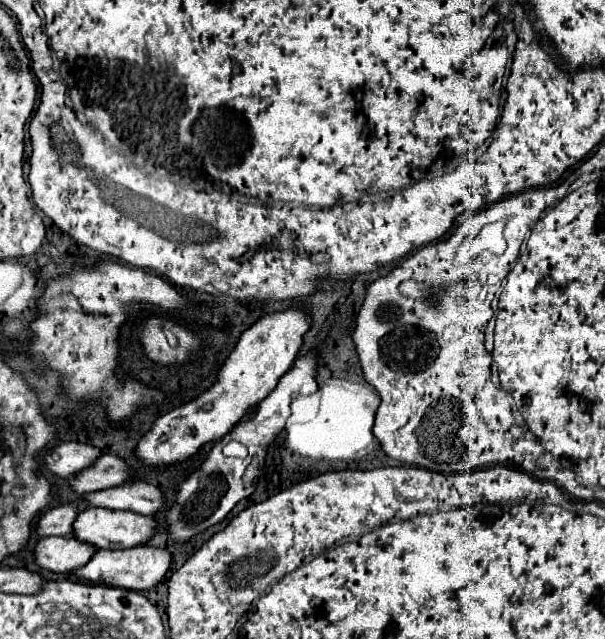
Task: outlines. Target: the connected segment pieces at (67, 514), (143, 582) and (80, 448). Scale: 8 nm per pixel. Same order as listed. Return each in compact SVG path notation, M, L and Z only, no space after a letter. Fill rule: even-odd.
M65 503L53 509L47 509L39 519L37 533L41 537L47 535L71 535L71 525L75 523L75 517L79 515L77 503Z
M141 545L133 549L119 549L119 551L99 549L85 567L75 571L75 575L91 583L103 583L103 585L131 589L131 591L147 591L161 583L161 579L167 575L171 567L171 561L173 561L173 555L167 549L149 547L149 545Z
M59 443L45 455L45 465L51 473L71 479L75 473L91 467L103 455L101 449L85 443Z

